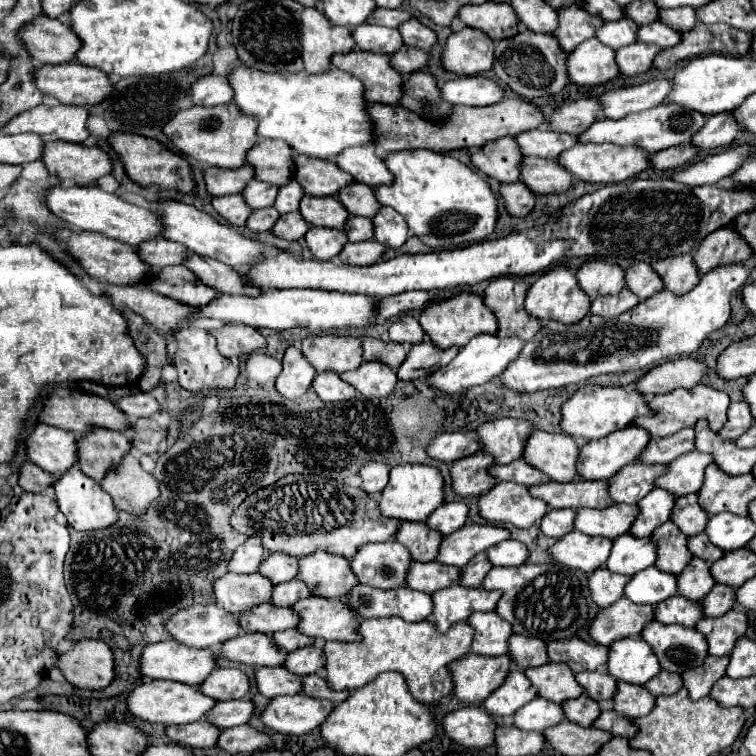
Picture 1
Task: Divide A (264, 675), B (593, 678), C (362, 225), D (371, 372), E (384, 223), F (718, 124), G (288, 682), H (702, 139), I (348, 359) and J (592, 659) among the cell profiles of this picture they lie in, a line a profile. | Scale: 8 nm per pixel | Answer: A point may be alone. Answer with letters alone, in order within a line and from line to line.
A G
B
C
D
E
F H
I
J

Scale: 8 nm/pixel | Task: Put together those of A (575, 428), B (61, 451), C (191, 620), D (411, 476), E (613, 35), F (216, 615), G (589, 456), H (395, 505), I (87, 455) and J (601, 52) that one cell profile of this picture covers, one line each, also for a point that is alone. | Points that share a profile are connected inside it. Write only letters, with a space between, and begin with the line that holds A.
A
B
C F
D H
E
G
I
J

